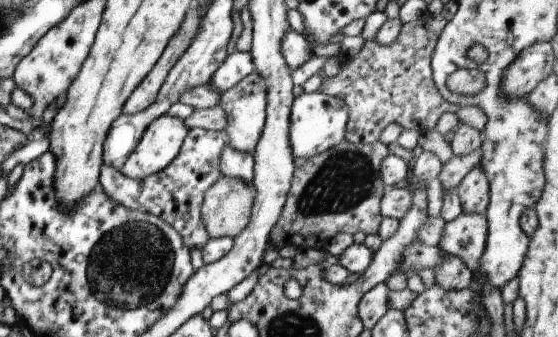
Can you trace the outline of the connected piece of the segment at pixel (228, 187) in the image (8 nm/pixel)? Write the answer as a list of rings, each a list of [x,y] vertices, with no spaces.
[[[221,175],[205,191],[205,197],[203,197],[203,203],[201,205],[203,223],[205,224],[205,229],[209,237],[237,237],[249,225],[253,204],[255,203],[255,193],[257,191],[254,188],[254,183],[245,185],[241,179],[235,179],[235,177],[229,175]]]

